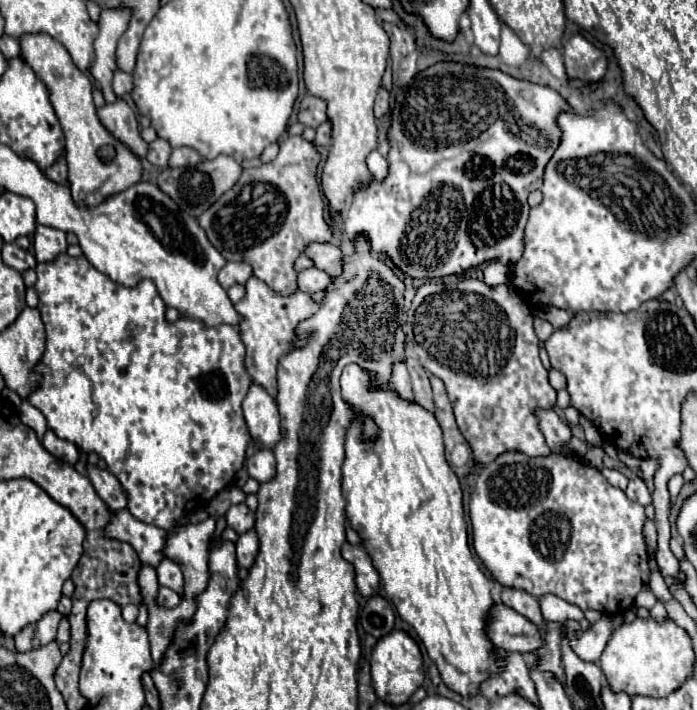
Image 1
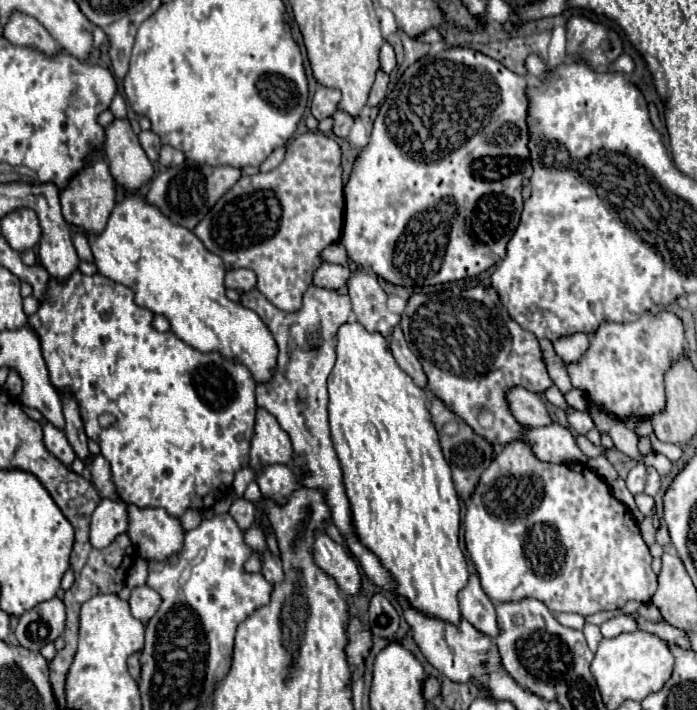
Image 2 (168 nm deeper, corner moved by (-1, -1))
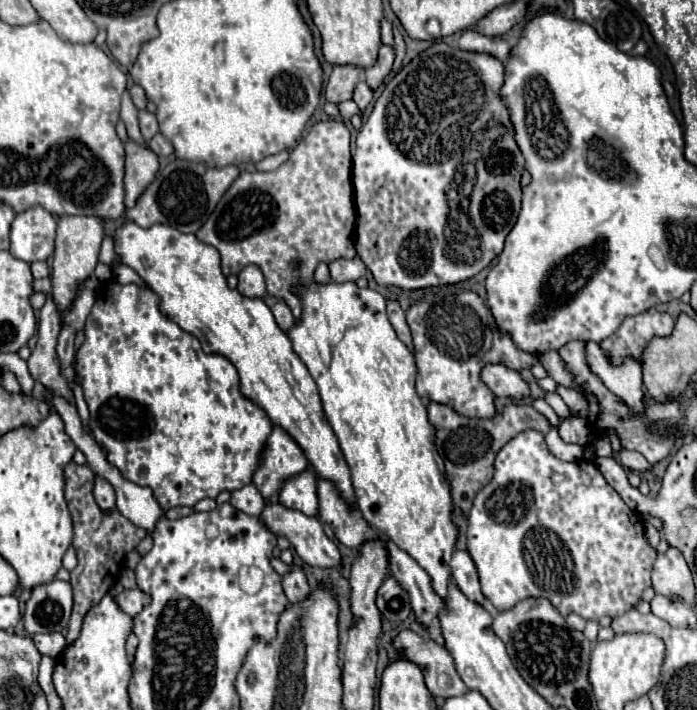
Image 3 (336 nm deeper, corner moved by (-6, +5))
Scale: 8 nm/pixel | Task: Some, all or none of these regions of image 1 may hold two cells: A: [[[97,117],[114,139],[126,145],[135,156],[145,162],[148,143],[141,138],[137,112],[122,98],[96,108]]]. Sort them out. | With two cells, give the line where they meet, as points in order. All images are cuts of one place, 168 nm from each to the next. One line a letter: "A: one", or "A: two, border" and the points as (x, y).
A: one

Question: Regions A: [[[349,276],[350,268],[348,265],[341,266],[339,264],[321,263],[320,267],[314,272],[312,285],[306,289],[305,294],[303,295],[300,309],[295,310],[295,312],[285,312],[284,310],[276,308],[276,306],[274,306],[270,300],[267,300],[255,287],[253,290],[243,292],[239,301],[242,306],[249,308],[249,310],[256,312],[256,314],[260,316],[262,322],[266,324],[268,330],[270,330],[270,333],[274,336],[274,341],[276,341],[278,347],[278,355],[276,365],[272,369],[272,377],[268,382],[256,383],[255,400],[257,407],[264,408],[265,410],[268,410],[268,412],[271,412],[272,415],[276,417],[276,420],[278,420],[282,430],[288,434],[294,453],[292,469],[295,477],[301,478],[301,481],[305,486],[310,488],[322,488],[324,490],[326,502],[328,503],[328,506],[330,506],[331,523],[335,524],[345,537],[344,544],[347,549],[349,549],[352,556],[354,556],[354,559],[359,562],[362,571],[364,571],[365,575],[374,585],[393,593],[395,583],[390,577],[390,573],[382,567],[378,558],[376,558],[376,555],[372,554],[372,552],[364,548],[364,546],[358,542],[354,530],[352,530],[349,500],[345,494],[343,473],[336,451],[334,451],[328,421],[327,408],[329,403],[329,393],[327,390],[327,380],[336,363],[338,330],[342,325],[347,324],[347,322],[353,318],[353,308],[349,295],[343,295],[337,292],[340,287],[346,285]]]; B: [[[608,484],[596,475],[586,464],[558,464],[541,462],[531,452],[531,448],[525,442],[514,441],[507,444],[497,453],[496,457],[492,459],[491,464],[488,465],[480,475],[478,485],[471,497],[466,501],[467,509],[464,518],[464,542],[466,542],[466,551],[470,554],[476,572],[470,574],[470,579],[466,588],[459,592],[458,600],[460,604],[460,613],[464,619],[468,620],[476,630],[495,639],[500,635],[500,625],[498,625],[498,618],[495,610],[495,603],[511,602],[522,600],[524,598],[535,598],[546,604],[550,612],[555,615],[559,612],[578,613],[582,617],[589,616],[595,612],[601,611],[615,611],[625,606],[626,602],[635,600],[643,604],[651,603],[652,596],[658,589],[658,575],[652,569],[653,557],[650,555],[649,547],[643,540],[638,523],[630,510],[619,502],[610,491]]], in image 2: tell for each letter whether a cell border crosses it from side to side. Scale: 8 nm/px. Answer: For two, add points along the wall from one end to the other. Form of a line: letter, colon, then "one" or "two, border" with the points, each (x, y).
A: two, border (312, 285), (324, 287), (336, 291)
B: two, border (478, 574), (481, 588), (494, 603)

